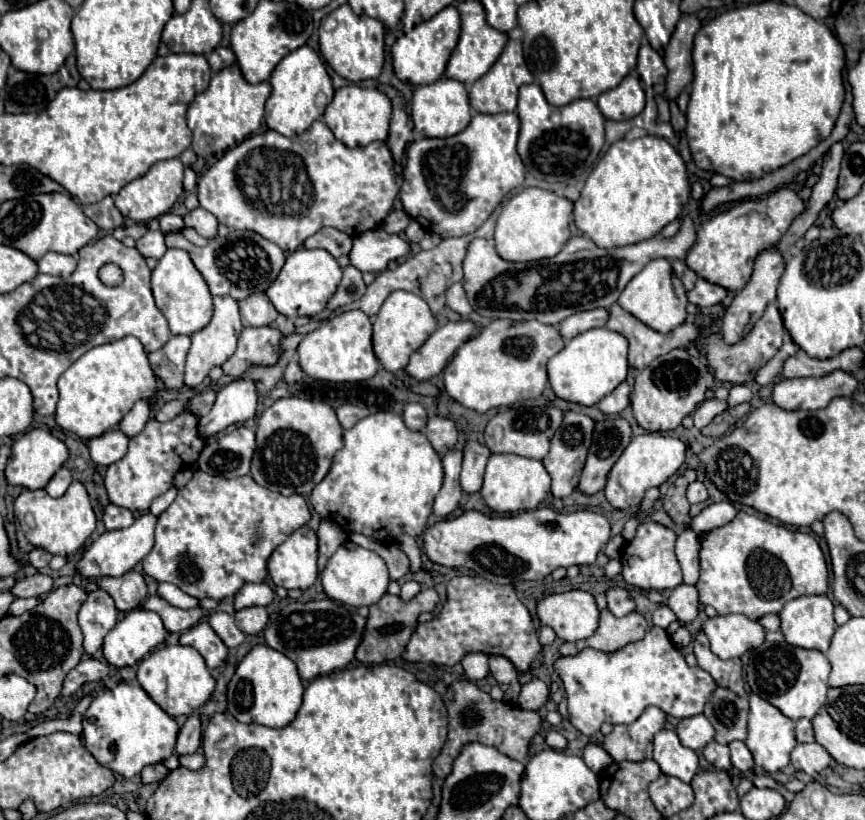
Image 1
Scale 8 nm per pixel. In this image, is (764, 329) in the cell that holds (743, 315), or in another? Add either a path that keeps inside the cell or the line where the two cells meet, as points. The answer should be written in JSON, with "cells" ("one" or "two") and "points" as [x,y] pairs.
{"cells":"two","points":[[735,343],[741,339],[741,336],[749,332],[749,328],[752,328],[753,324],[756,324],[756,321],[764,314],[768,303]]}

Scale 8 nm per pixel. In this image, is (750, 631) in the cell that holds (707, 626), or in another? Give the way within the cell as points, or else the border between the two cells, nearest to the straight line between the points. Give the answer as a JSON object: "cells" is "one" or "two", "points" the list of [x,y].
{"cells":"one","points":[[725,646]]}

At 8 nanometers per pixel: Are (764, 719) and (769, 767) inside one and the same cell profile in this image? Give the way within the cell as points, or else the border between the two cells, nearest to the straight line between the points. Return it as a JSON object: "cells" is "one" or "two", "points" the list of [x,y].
{"cells":"one","points":[[775,761]]}

